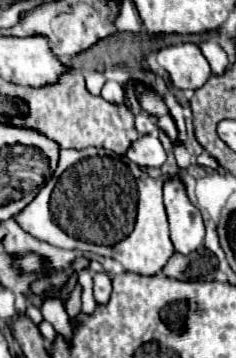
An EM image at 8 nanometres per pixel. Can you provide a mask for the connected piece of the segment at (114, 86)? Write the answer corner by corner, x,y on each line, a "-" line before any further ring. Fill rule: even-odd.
106,81
100,95
110,103
122,103
124,101
124,87
116,81

